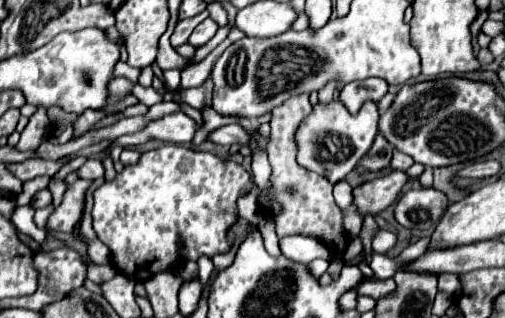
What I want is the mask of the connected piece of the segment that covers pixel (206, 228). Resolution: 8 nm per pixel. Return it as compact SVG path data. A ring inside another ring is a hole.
M160 145L156 149L144 151L134 165L124 165L112 181L104 181L94 189L92 199L92 229L96 237L108 245L112 267L134 279L146 281L152 275L174 269L180 259L198 261L202 255L214 257L228 253L232 239L228 231L238 221L236 201L242 195L248 195L252 189L250 173L232 159L222 159L208 151L194 151L184 145Z

